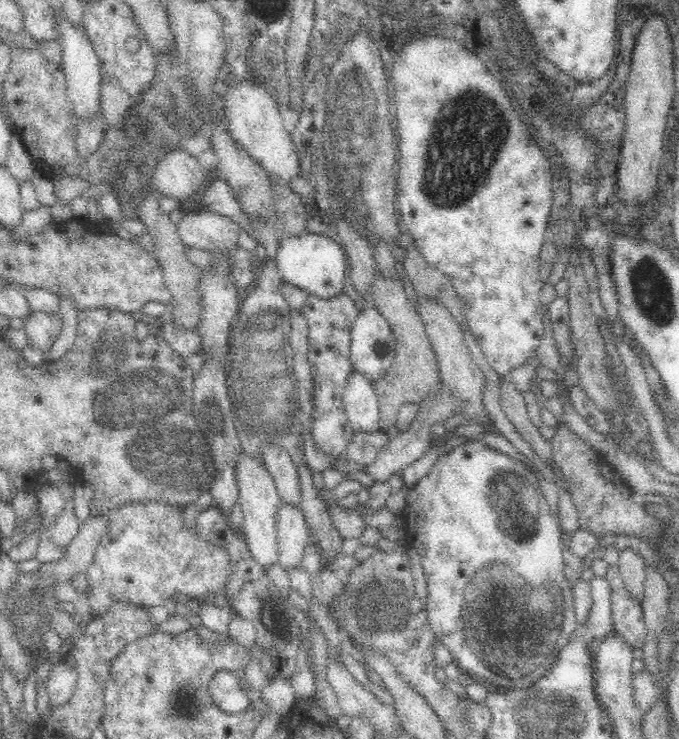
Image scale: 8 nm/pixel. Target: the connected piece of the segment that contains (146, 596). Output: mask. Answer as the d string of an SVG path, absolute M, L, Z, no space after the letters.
M152 501L122 505L107 514L112 521L110 530L102 537L92 562L85 571L89 584L88 602L92 610L91 617L108 612L108 608L118 601L128 601L151 609L162 605L162 600L166 600L167 597L175 598L185 594L196 604L210 600L215 594L223 594L224 584L228 582L230 574L230 559L226 555L226 549L218 548L198 537L194 526L188 530L183 528L183 514L178 509L162 501Z

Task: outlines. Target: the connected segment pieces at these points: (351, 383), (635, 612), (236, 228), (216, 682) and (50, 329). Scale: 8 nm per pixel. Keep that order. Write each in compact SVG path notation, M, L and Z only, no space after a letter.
M354 370L346 382L343 394L348 424L354 433L375 433L379 429L378 399L376 399L372 382L362 373Z
M609 565L605 579L606 585L610 587L613 630L623 636L633 650L641 649L645 643L647 630L640 599L632 596L625 588L617 565Z
M200 210L184 213L177 226L181 244L188 249L204 251L228 251L237 248L241 226L228 217Z
M239 670L217 672L210 681L209 691L221 712L238 714L249 709L248 688L239 680Z
M33 312L25 320L24 331L28 346L47 353L54 344L56 337L60 334L62 321L57 316Z

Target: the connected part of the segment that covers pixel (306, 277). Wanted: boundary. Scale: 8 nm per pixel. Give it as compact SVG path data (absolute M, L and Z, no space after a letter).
M304 231L300 235L283 237L274 262L284 281L301 288L308 295L326 299L336 297L345 290L346 256L332 235Z

